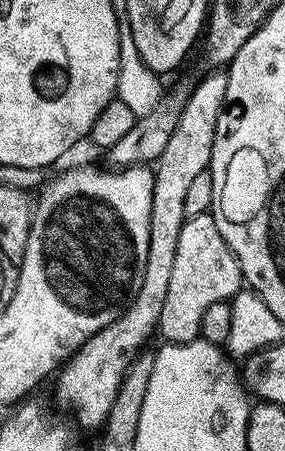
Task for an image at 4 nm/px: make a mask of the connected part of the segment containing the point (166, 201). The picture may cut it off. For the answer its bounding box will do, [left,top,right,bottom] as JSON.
[55,69,227,429]

